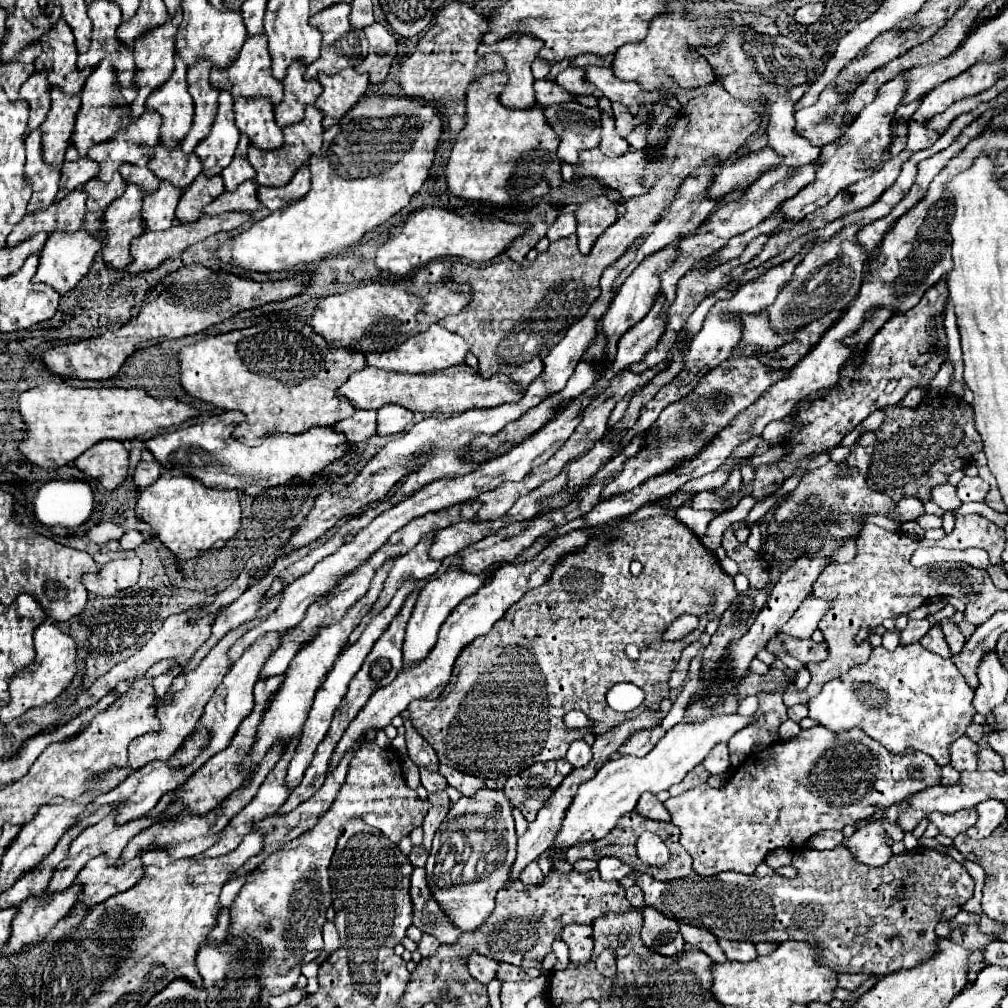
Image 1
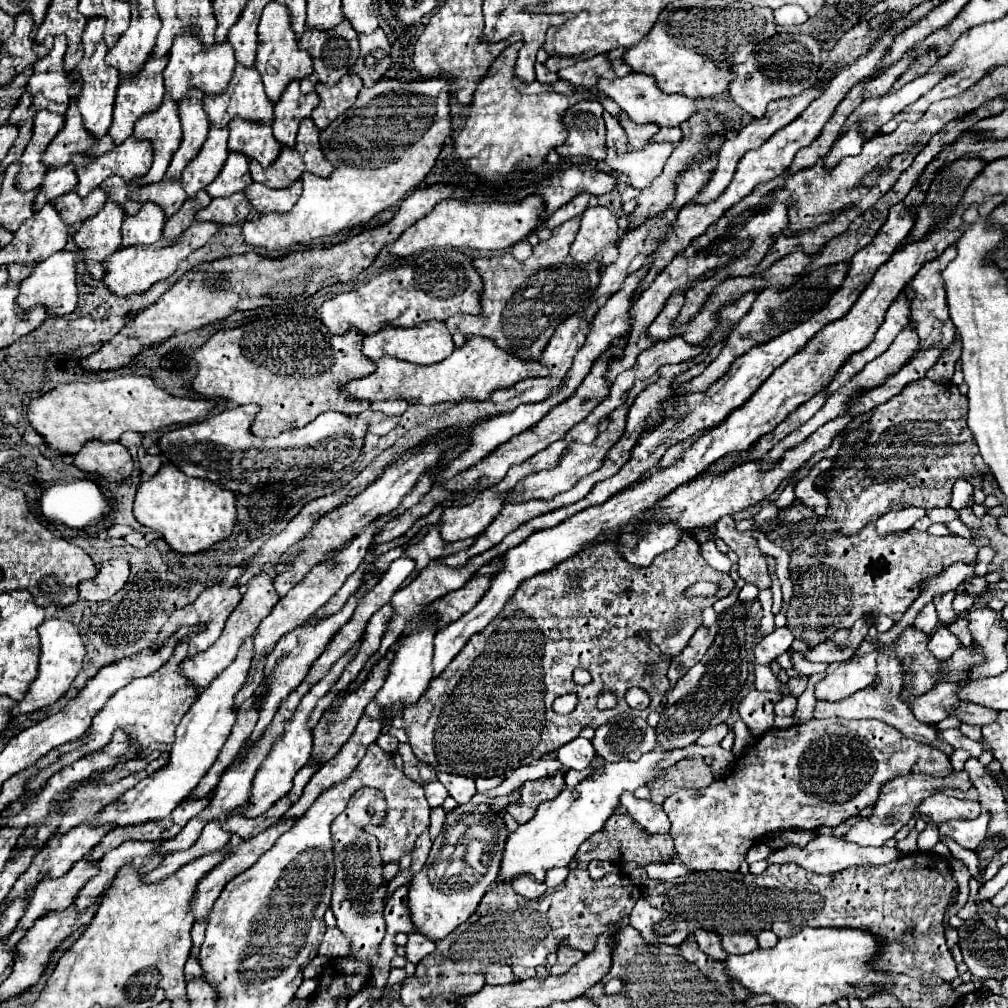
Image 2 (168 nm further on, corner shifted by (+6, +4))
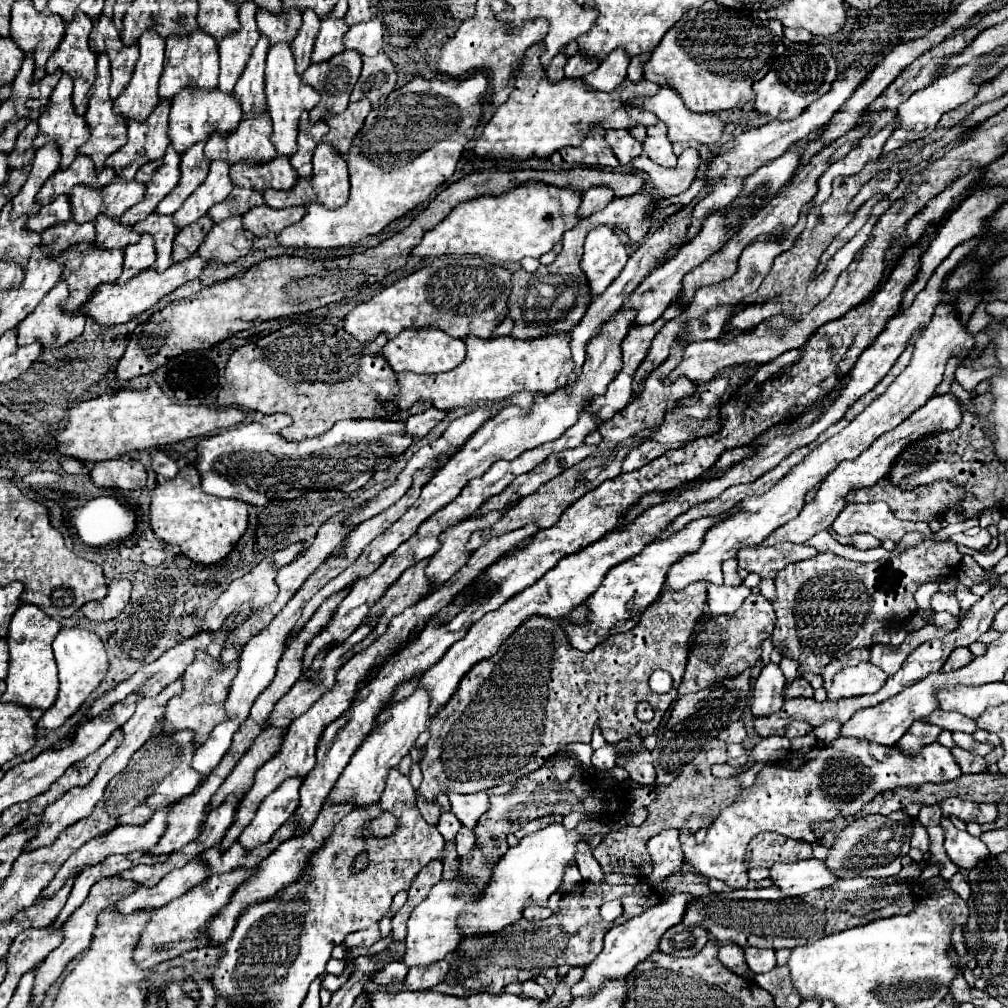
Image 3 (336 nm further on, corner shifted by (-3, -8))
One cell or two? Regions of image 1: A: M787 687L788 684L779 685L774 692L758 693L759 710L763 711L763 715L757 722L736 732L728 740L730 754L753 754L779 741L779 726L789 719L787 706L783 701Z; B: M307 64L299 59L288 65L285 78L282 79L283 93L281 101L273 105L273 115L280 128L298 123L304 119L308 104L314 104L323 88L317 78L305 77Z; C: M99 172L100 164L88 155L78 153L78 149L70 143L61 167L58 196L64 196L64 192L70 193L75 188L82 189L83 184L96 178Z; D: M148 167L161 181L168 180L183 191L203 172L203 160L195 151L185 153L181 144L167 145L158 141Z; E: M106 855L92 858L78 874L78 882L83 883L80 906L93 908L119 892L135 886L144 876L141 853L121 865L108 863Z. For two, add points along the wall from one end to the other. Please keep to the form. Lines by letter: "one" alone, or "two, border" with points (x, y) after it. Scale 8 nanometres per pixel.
A: one
B: one
C: one
D: one
E: one

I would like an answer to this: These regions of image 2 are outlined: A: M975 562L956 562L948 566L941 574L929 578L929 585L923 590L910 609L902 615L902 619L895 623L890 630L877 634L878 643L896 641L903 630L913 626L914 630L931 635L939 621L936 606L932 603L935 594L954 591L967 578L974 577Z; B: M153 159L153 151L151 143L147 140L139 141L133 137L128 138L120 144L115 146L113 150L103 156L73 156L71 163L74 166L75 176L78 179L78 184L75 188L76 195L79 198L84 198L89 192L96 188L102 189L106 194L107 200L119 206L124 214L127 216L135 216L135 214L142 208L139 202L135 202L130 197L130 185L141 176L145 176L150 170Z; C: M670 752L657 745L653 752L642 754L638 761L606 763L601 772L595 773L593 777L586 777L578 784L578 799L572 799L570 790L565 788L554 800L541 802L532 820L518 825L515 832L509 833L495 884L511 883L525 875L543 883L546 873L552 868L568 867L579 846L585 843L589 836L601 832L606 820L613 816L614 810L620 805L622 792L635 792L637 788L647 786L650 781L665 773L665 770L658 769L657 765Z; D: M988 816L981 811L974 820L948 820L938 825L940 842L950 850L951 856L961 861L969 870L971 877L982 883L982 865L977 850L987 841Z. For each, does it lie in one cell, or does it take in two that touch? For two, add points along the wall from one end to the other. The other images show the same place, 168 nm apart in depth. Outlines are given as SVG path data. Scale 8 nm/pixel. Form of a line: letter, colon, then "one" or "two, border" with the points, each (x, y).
A: two, border (931, 602), (928, 601), (916, 613), (912, 620), (912, 625)
B: two, border (129, 186), (119, 175), (110, 175), (99, 187)
C: one
D: two, border (940, 836), (946, 835), (951, 837), (966, 849), (975, 851)

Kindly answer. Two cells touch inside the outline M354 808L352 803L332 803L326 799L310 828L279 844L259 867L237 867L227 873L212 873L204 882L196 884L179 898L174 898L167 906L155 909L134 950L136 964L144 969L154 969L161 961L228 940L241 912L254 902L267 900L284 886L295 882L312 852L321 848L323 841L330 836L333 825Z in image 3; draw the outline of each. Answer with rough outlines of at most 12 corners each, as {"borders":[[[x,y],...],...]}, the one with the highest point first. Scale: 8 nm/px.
{"borders":[[[326,799],[310,828],[259,864],[206,930],[228,940],[243,910],[301,876],[333,825],[354,808]],[[258,867],[212,873],[155,909],[134,950],[154,969],[211,945],[211,920]]]}

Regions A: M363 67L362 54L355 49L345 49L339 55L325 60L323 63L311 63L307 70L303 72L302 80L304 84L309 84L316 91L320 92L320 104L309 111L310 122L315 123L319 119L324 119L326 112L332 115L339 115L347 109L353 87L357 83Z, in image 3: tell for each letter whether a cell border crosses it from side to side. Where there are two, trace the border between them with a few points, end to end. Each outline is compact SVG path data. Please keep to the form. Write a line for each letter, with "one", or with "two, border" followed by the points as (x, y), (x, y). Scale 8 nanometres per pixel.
A: one

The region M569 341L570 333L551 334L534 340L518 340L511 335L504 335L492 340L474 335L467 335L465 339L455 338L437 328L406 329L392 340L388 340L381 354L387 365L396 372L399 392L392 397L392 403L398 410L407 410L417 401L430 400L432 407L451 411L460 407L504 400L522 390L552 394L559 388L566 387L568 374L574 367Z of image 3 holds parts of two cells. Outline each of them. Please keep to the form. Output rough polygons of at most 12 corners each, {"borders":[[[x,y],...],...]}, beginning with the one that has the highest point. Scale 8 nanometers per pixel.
{"borders":[[[437,328],[406,329],[381,354],[393,372],[453,370],[464,339]],[[570,333],[467,335],[440,374],[396,373],[398,410],[552,394],[574,367]]]}

